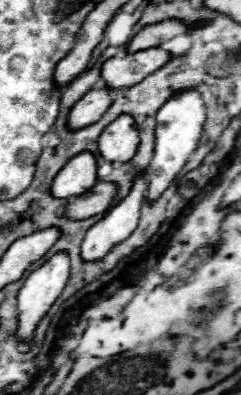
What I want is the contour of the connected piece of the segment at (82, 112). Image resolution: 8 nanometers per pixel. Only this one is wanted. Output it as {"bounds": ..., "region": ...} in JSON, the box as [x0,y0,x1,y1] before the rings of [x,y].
{"bounds":[68,88,110,132],"region":[[[108,88],[88,92],[70,110],[70,114],[68,114],[68,130],[76,132],[76,130],[82,130],[82,128],[98,122],[100,116],[108,110],[108,106],[110,106],[110,90]]]}

